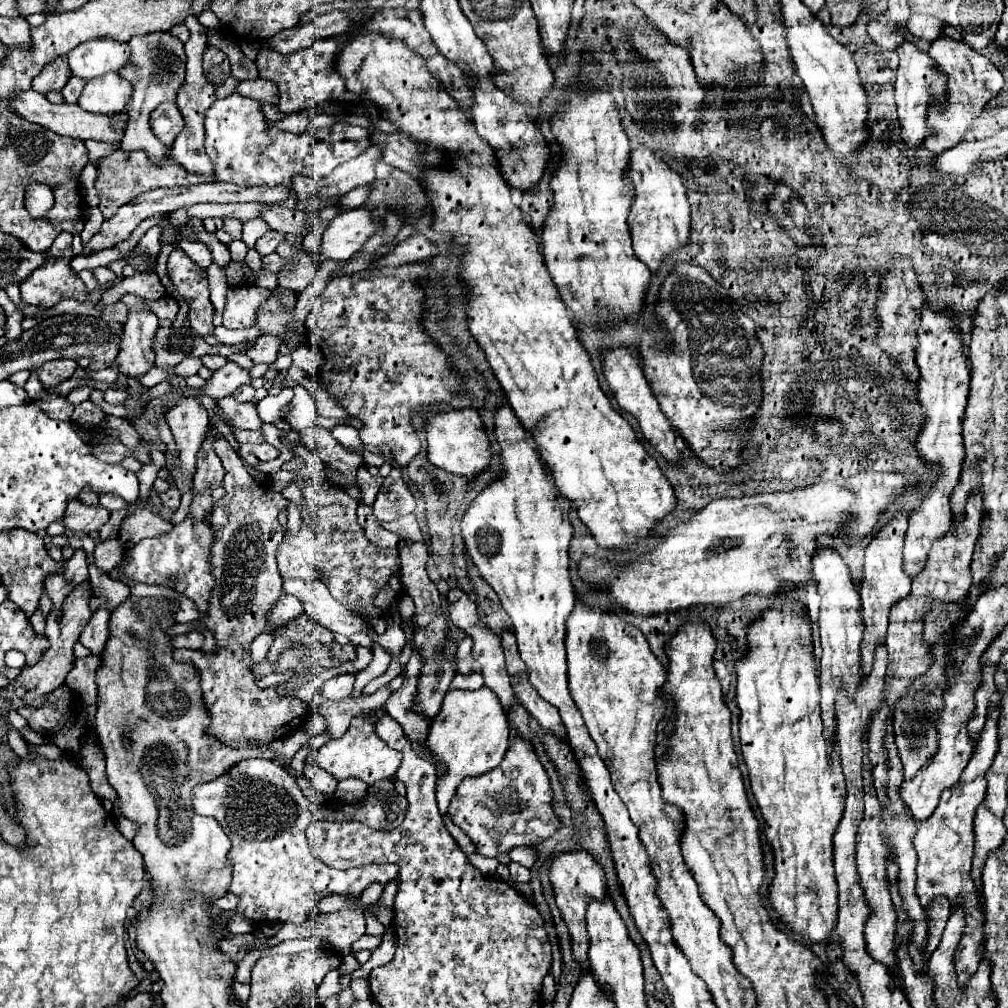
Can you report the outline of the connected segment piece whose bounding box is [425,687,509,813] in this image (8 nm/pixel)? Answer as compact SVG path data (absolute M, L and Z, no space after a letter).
M481 687L477 691L447 691L443 707L431 723L425 745L431 755L435 755L435 759L447 767L447 775L443 775L443 779L437 779L435 787L439 811L447 813L457 785L465 777L477 777L495 769L509 747L509 723L499 697L487 687Z

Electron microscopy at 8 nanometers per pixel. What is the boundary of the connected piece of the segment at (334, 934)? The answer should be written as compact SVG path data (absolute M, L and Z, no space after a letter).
M341 909L341 911L333 911L333 913L321 913L315 919L315 937L331 943L335 947L335 951L339 951L341 955L349 955L351 943L355 943L363 933L365 933L365 917L361 911Z

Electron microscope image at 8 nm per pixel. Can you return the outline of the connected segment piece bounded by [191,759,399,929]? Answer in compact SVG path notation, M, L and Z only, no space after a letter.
M247 759L247 761L235 763L227 773L223 773L215 781L197 785L191 791L191 801L193 801L193 809L199 815L215 817L217 823L223 827L225 835L233 843L227 855L227 861L231 861L233 865L233 879L229 885L229 893L239 897L239 905L231 911L219 911L213 917L215 925L221 929L227 929L229 919L235 915L241 915L255 925L261 925L263 921L267 923L279 923L279 921L281 923L303 923L323 897L331 893L361 897L373 879L386 884L387 881L395 879L399 873L397 865L367 865L367 867L338 870L321 863L321 859L317 859L311 853L305 829L317 819L335 817L335 811L325 805L311 805L305 799L303 791L299 789L295 777L269 759Z

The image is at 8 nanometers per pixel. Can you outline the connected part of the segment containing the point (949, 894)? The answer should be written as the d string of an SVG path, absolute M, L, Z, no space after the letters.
M999 695L991 697L993 705L989 709L989 717L985 723L985 729L979 735L979 741L975 745L975 753L969 761L969 765L965 767L961 781L951 787L945 789L941 793L939 805L933 811L933 815L929 819L925 819L923 823L919 823L919 829L915 833L913 845L915 851L919 855L919 863L917 863L917 897L919 903L925 907L929 907L931 901L935 901L937 897L945 897L951 903L951 909L955 911L955 907L965 911L965 933L959 941L957 953L955 953L955 973L957 973L957 983L961 987L965 987L971 979L971 975L975 975L977 967L979 967L979 959L981 959L981 941L983 941L983 911L979 909L979 901L977 901L977 893L975 893L975 883L971 879L971 859L973 859L973 817L975 817L975 809L977 805L983 801L985 797L985 789L987 789L987 781L983 779L987 767L991 765L995 751L997 751L997 719L999 719Z

